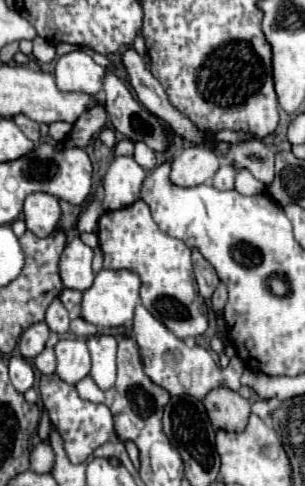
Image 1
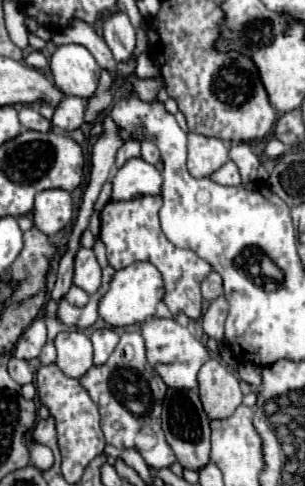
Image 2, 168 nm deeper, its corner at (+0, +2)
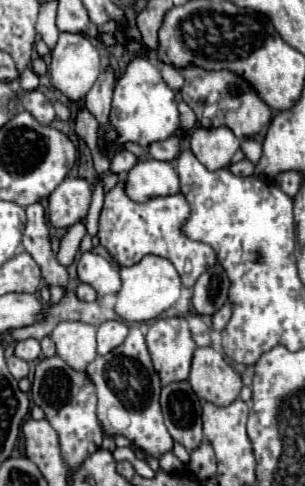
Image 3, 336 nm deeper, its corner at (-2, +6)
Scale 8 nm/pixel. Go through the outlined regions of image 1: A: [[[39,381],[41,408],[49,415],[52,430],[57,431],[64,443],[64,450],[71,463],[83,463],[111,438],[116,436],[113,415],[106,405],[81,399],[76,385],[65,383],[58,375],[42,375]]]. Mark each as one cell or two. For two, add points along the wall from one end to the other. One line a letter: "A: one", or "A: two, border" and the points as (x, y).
A: one

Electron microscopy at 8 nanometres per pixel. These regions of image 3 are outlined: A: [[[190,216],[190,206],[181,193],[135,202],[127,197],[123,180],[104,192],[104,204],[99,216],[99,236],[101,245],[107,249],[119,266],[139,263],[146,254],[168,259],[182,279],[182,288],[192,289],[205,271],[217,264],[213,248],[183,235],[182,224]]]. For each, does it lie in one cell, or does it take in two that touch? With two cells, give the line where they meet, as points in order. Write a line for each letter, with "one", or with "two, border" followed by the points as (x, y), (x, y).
A: one

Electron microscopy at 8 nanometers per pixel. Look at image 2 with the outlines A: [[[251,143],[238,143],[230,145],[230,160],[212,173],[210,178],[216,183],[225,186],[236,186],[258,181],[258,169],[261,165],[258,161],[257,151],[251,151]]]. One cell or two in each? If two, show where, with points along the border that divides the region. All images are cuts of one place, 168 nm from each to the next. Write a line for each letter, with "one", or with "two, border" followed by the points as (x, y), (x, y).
A: two, border (229, 160), (238, 169), (242, 183)

